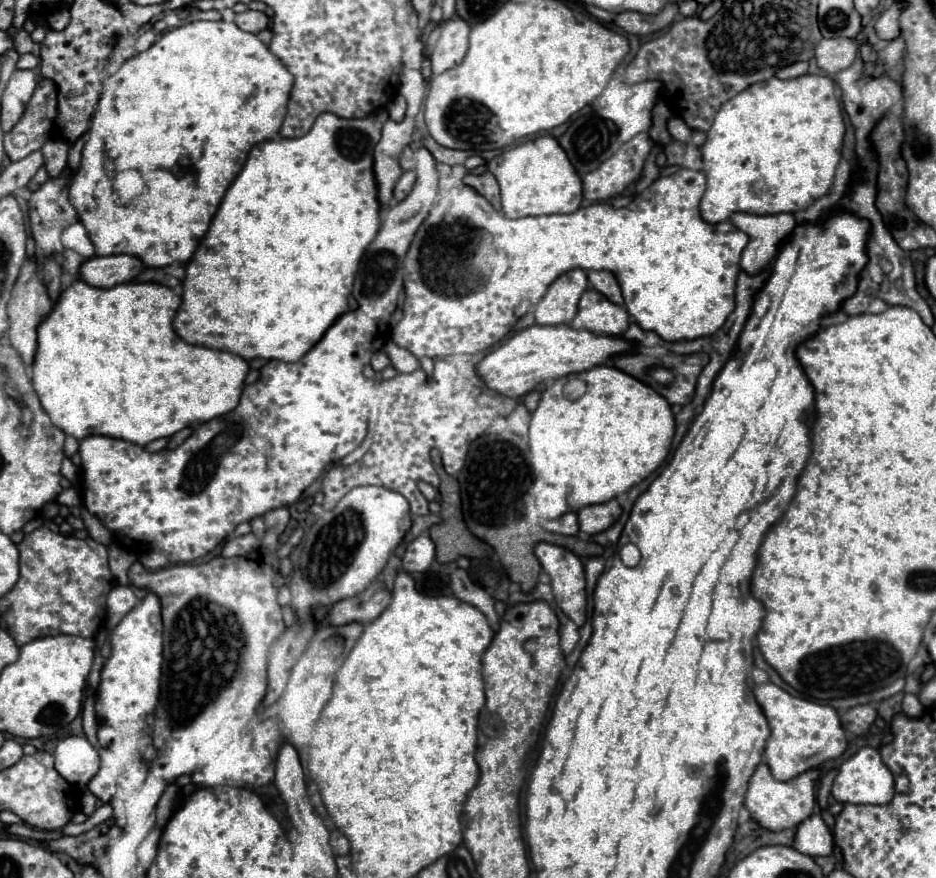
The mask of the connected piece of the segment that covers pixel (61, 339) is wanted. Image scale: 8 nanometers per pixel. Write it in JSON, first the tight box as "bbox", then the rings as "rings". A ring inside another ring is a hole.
{"bbox":[33,279,249,445],"rings":[[[77,279],[67,289],[63,289],[53,311],[37,327],[37,353],[35,353],[35,365],[33,365],[33,375],[35,375],[33,387],[39,395],[41,407],[47,411],[51,423],[75,439],[85,439],[89,435],[107,435],[107,437],[125,439],[125,441],[131,441],[137,445],[147,445],[159,437],[171,437],[173,433],[177,433],[183,427],[193,427],[193,425],[205,423],[209,419],[221,417],[221,415],[229,413],[233,407],[237,407],[239,395],[243,389],[243,379],[249,369],[247,361],[241,359],[239,355],[233,355],[227,351],[197,347],[197,345],[189,345],[189,343],[181,341],[171,327],[173,315],[179,305],[181,305],[181,297],[177,297],[169,287],[154,282],[131,281],[115,285],[113,289],[99,289],[99,287],[87,285],[83,279]]]}

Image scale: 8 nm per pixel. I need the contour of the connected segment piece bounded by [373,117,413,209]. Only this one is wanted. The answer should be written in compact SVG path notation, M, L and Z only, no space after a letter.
M405 117L401 123L385 121L381 141L373 149L373 173L377 183L377 199L381 209L389 207L389 201L393 197L393 185L401 177L399 167L399 153L405 145L409 145L413 133L413 119Z

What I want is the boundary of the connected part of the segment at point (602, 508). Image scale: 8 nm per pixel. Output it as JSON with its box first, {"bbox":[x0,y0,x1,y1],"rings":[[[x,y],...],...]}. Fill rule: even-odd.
{"bbox":[577,499,621,535],"rings":[[[617,499],[605,501],[605,503],[597,503],[597,505],[587,505],[583,509],[577,511],[579,517],[579,527],[581,531],[595,535],[601,533],[605,529],[609,529],[621,515],[621,505]]]}

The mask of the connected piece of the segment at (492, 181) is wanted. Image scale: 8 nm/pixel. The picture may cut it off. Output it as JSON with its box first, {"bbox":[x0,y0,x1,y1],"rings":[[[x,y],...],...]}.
{"bbox":[461,171,501,211],"rings":[[[485,171],[481,175],[467,173],[461,179],[461,183],[475,189],[477,193],[481,193],[497,211],[501,211],[501,193],[499,193],[499,185],[497,185],[497,179],[493,177],[493,173],[489,173],[489,171]]]}

